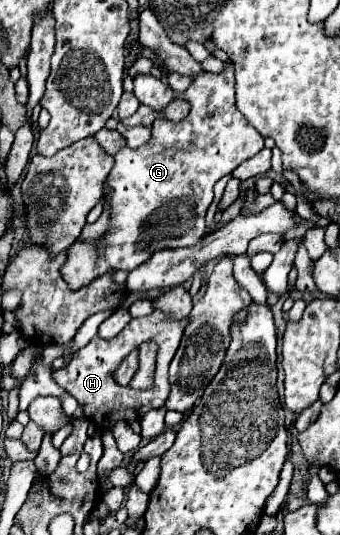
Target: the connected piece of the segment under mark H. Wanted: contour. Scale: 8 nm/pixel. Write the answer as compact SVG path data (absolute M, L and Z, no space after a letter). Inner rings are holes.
M153 311L147 317L139 317L139 319L131 319L131 323L113 339L101 339L101 337L93 337L83 349L79 349L71 363L59 371L55 371L55 381L67 391L71 393L85 409L85 415L91 423L95 423L97 427L103 429L103 459L97 465L97 473L99 473L99 483L103 491L109 491L113 485L109 483L107 475L121 465L123 461L123 453L117 449L115 439L111 435L111 429L117 421L133 421L133 419L141 419L147 411L161 407L167 397L169 397L169 379L167 379L167 371L169 371L169 363L175 355L175 349L179 347L183 329L187 325L187 319L183 321L171 321L171 317ZM145 341L155 341L159 345L159 353L157 353L157 379L153 379L153 385L149 389L133 389L133 387L121 387L115 383L113 379L113 371L121 365L121 361L131 353L131 349L139 347Z

